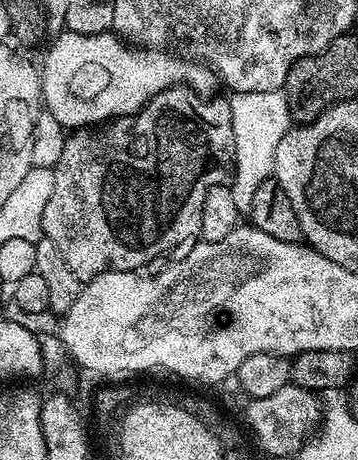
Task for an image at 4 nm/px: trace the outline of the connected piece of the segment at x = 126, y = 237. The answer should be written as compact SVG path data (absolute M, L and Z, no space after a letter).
M174 86L171 90L160 92L155 98L148 100L135 114L107 120L89 128L75 129L67 137L64 152L60 152L60 160L53 168L52 200L48 200L48 205L44 208L41 233L48 240L52 240L53 244L56 244L56 248L59 249L65 263L78 278L89 280L109 270L141 271L145 262L160 257L165 250L170 250L173 246L180 245L181 242L187 241L186 243L189 243L199 237L201 210L205 194L213 186L227 185L231 181L234 169L232 112L229 101L225 97L223 99L218 97L197 94L189 86Z

